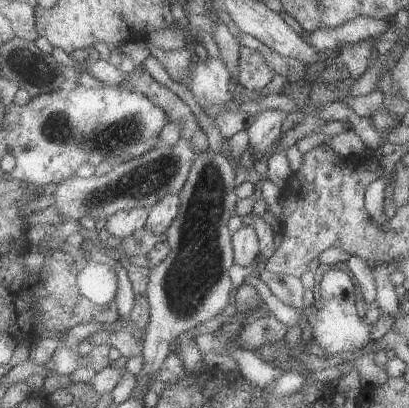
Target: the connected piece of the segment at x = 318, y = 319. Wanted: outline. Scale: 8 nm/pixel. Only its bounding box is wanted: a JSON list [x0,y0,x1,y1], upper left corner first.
[304,268,374,356]

